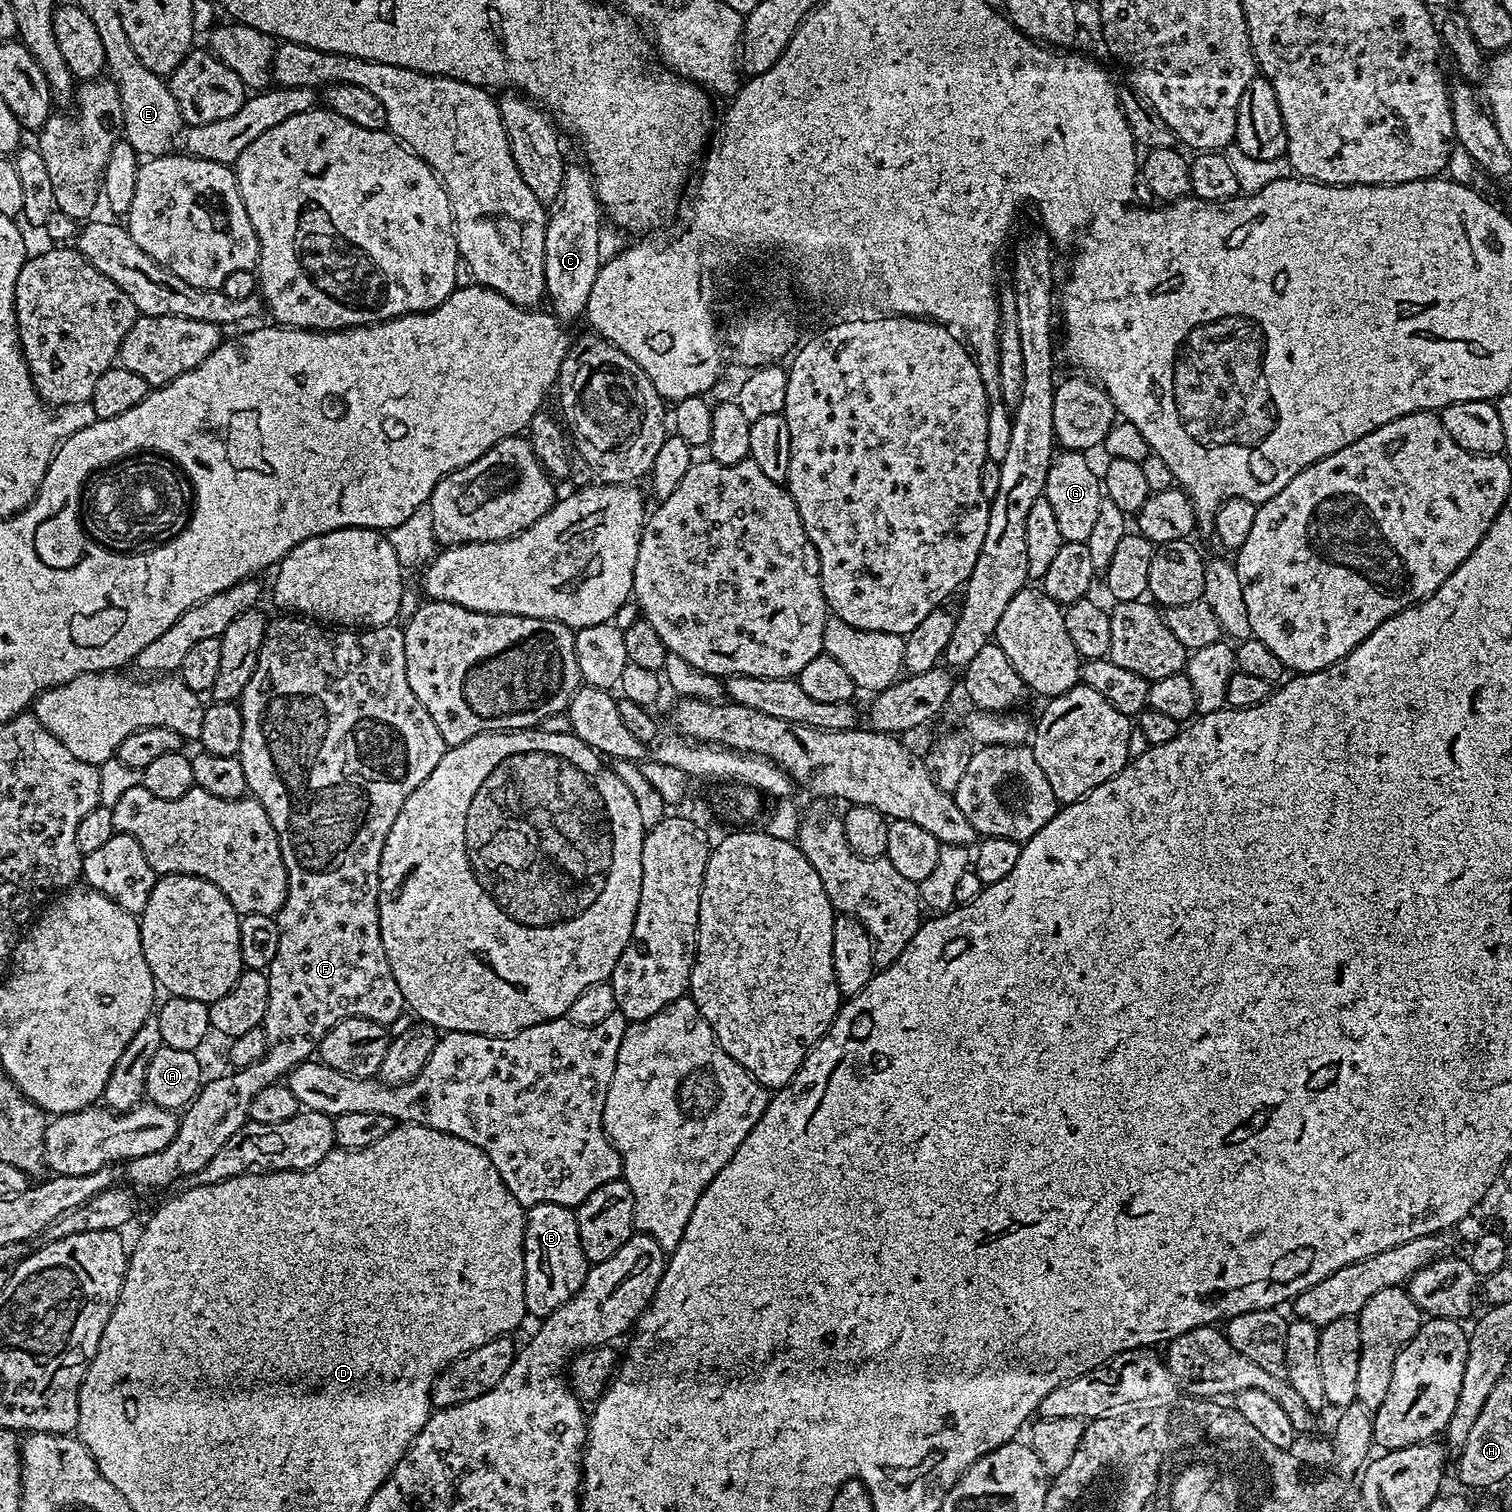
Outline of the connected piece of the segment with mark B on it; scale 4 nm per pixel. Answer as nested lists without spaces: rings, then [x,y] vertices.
[[[535,1204],[527,1209],[524,1217],[524,1293],[529,1317],[543,1318],[561,1308],[584,1284],[589,1267],[578,1238],[578,1222],[573,1209],[557,1204]]]

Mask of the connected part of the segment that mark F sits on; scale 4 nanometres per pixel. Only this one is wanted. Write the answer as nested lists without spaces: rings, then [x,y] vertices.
[[[280,614],[276,621],[269,623],[264,629],[264,641],[262,642],[262,650],[258,658],[258,666],[254,670],[254,674],[250,678],[250,682],[246,682],[246,690],[241,694],[238,701],[240,705],[240,713],[242,714],[242,746],[240,747],[240,761],[242,762],[242,774],[246,774],[246,782],[248,783],[248,792],[257,800],[258,803],[266,810],[266,814],[270,814],[270,822],[274,826],[274,830],[278,834],[278,842],[282,846],[282,862],[286,866],[286,878],[288,879],[288,893],[286,894],[286,902],[280,907],[279,912],[276,913],[275,918],[280,927],[280,937],[278,938],[278,954],[274,954],[274,962],[270,962],[270,966],[266,970],[268,973],[268,985],[270,986],[270,1002],[266,1006],[266,1014],[264,1015],[263,1030],[264,1038],[268,1042],[268,1050],[258,1062],[254,1062],[245,1068],[237,1068],[229,1071],[229,1076],[220,1076],[217,1080],[212,1080],[203,1085],[200,1091],[196,1093],[196,1097],[192,1099],[192,1103],[187,1108],[183,1109],[180,1116],[180,1125],[174,1134],[174,1138],[170,1142],[170,1146],[166,1146],[166,1150],[158,1150],[158,1154],[146,1154],[139,1156],[133,1160],[127,1161],[126,1168],[128,1168],[127,1183],[133,1189],[136,1188],[164,1188],[167,1184],[172,1184],[175,1180],[180,1180],[183,1176],[188,1178],[195,1177],[198,1170],[202,1170],[202,1166],[206,1166],[206,1162],[210,1162],[210,1158],[214,1158],[214,1154],[218,1154],[218,1150],[222,1150],[222,1145],[226,1143],[226,1138],[230,1138],[230,1134],[234,1134],[234,1130],[238,1130],[243,1124],[247,1124],[248,1111],[250,1110],[250,1102],[254,1098],[254,1094],[258,1094],[258,1090],[263,1090],[266,1086],[283,1081],[287,1077],[288,1071],[294,1066],[298,1066],[303,1060],[309,1059],[319,1049],[322,1038],[333,1028],[338,1022],[342,1022],[346,1018],[354,1018],[355,1016],[365,1016],[370,1022],[378,1022],[379,1024],[390,1026],[398,1018],[398,1014],[402,1014],[406,1010],[404,999],[402,998],[402,990],[398,990],[398,982],[394,982],[394,974],[390,970],[390,962],[386,958],[386,950],[382,946],[382,934],[380,933],[380,859],[382,858],[382,846],[386,846],[386,834],[390,834],[390,826],[394,826],[394,818],[398,818],[398,810],[402,810],[402,806],[406,802],[406,798],[410,794],[414,794],[414,790],[418,786],[422,786],[422,782],[430,774],[430,770],[434,770],[434,766],[438,766],[438,762],[443,758],[446,751],[446,745],[442,734],[438,734],[438,726],[434,726],[434,718],[430,718],[430,714],[426,714],[426,706],[422,706],[422,702],[418,702],[418,698],[414,698],[414,690],[410,690],[410,678],[406,678],[406,646],[404,645],[404,630],[403,627],[397,626],[395,623],[384,624],[381,628],[366,628],[363,630],[337,630],[332,626],[325,626],[320,622],[313,622],[307,618],[297,618],[292,614]]]

